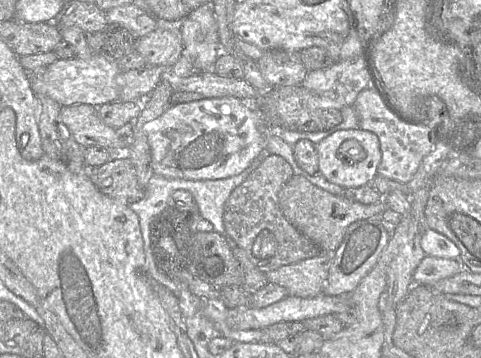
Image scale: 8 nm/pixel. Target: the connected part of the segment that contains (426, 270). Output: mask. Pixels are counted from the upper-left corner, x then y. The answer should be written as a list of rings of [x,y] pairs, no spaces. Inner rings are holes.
[[[426,255],[414,271],[414,285],[431,287],[437,281],[452,277],[463,269],[460,257],[456,261]]]

